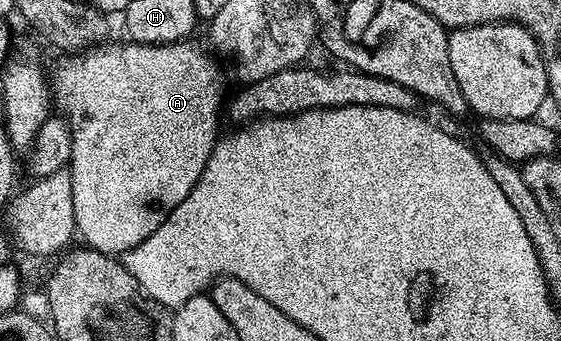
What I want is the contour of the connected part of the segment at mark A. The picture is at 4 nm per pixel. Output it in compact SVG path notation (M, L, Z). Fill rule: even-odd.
M195 40L175 41L169 45L108 45L101 43L93 48L81 52L79 55L64 55L57 63L56 70L50 73L50 97L58 108L59 116L67 121L72 136L72 160L70 172L72 174L72 186L74 187L74 219L78 237L85 246L90 249L97 249L109 255L123 255L129 249L133 249L138 243L142 243L172 213L172 209L198 183L202 171L206 167L206 159L210 159L212 147L218 140L220 129L220 113L222 117L222 106L225 104L224 97L224 73L216 66L217 58L207 48L195 45Z

